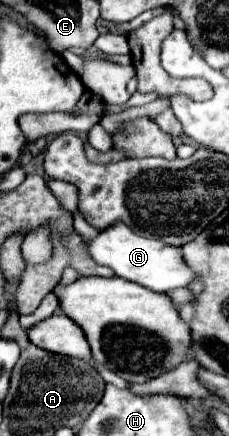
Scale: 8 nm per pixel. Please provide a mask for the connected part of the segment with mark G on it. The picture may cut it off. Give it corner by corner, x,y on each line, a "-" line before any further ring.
122,223
104,229
102,233
98,233
96,239
88,241
88,253
98,265
110,267
118,277
160,293
188,287
196,279
196,273
186,265
178,247
166,245
162,239
156,237
142,237

